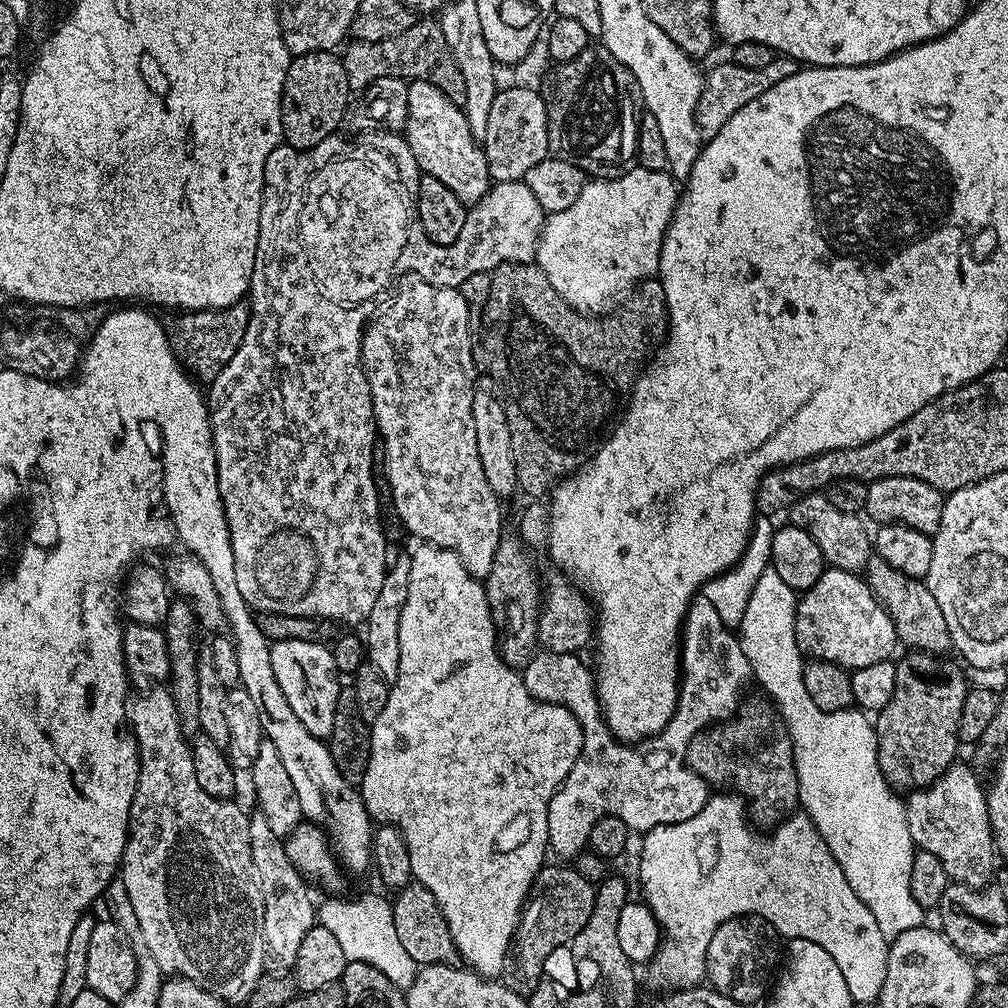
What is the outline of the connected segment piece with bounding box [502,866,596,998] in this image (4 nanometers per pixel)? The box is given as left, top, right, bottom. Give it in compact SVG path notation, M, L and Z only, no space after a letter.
M545 866L536 876L534 895L527 901L523 909L520 924L516 927L516 934L512 937L512 947L508 949L508 956L504 960L502 983L519 996L531 997L531 994L541 980L545 979L544 967L548 959L560 947L571 945L573 938L590 922L590 914L594 910L596 888L586 877L572 866L551 868Z

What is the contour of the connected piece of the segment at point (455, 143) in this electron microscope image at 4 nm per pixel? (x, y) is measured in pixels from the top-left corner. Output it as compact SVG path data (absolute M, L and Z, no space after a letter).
M425 80L409 83L406 102L408 120L404 123L402 135L408 141L412 160L420 167L421 173L450 186L451 192L466 206L479 202L489 190L490 177L481 141L471 134L463 107L450 102L438 86Z

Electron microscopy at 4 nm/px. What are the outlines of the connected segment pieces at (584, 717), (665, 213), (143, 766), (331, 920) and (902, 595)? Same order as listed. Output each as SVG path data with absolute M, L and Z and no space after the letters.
M697 595L693 600L690 607L688 607L688 614L684 618L684 627L682 629L682 643L680 644L680 701L676 703L676 712L670 718L670 722L657 736L650 736L647 740L642 740L636 743L621 742L613 736L612 732L608 729L608 723L604 720L600 714L600 701L596 698L596 682L594 679L594 672L591 667L588 668L580 661L581 657L576 654L570 653L552 653L548 651L537 651L533 656L531 662L529 662L524 669L522 669L522 675L524 678L524 685L526 690L530 693L533 700L541 700L547 704L560 704L566 710L570 710L570 714L574 714L574 718L578 720L578 726L582 726L582 750L578 754L578 758L574 762L574 766L570 770L570 774L564 780L564 783L560 785L559 792L552 795L552 801L548 807L548 846L551 855L561 856L561 861L568 862L571 856L576 856L580 851L589 847L588 839L590 838L590 832L594 829L594 824L598 822L604 816L613 816L614 818L620 818L622 822L633 832L637 834L643 834L652 828L658 826L666 826L667 824L673 824L674 822L686 822L686 818L694 818L694 814L698 814L698 810L702 810L702 806L706 806L706 802L710 799L710 786L702 779L698 773L689 769L686 761L688 759L688 747L690 742L695 736L702 731L705 731L709 726L715 725L717 722L725 719L724 712L728 712L736 703L740 700L740 691L747 686L748 680L750 684L750 677L752 676L752 667L748 664L746 654L742 650L737 633L731 628L727 628L723 624L722 619L718 618L718 613L714 610L713 603L709 601L704 595Z
M632 166L619 178L593 179L585 183L582 194L574 198L572 206L553 212L545 219L544 227L540 229L540 242L536 245L535 263L540 265L546 278L550 278L550 286L554 286L571 308L585 314L603 313L619 292L627 293L633 286L659 273L662 242L677 199L677 181L667 170L655 172Z
M160 686L148 692L145 696L140 696L131 701L126 708L126 720L130 725L131 735L136 741L136 749L140 751L140 773L138 774L138 786L136 787L136 793L134 794L134 802L130 806L130 818L128 819L128 841L124 847L124 858L122 861L122 877L126 884L127 893L130 894L131 903L134 905L134 914L138 918L138 926L140 931L138 933L139 939L144 939L143 947L154 958L154 962L158 962L161 973L167 974L169 977L179 977L181 980L189 980L194 982L202 990L206 990L210 994L214 994L219 1000L225 1000L229 1006L243 1006L244 1003L250 998L250 994L254 994L254 990L260 985L262 977L265 975L266 969L264 967L264 939L262 938L262 918L264 917L264 899L262 898L262 886L260 885L260 879L258 878L258 870L254 870L254 858L250 854L250 830L248 829L249 813L243 812L242 809L236 805L236 802L232 800L219 800L214 798L210 794L206 794L206 790L202 790L202 786L198 786L198 774L194 774L194 762L192 761L192 749L190 747L189 737L185 736L183 730L180 728L180 719L176 713L176 707L172 701L171 691L167 687Z
M368 892L358 900L338 900L336 896L328 896L324 905L318 908L318 922L334 934L335 940L342 946L342 954L346 954L349 960L366 962L366 966L374 966L374 970L382 970L394 986L406 990L414 982L418 965L398 938L394 926L394 914L392 913L392 900L384 898L380 894Z
M875 554L868 560L866 579L876 600L891 614L896 638L901 645L908 644L904 646L918 652L937 654L947 653L952 648L946 618L942 618L942 610L924 580L915 580L910 578L910 574L902 574L902 570L894 570L890 562L882 562L882 558Z

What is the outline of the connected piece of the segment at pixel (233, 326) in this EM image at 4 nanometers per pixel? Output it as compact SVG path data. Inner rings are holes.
M244 302L223 309L190 310L167 316L170 317L164 318L162 323L172 352L199 381L206 384L210 384L234 358L251 327L251 309Z

